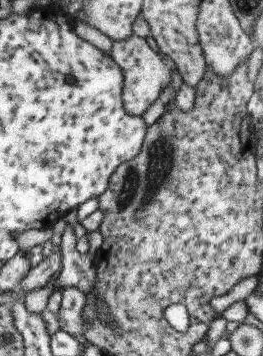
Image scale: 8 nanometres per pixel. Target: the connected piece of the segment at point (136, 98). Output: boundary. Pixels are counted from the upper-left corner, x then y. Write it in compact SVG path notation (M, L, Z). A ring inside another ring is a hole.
M135 34L125 40L113 40L110 57L123 70L123 107L127 113L141 117L142 114L157 100L161 91L170 84L173 70L166 56L161 56L141 36Z

